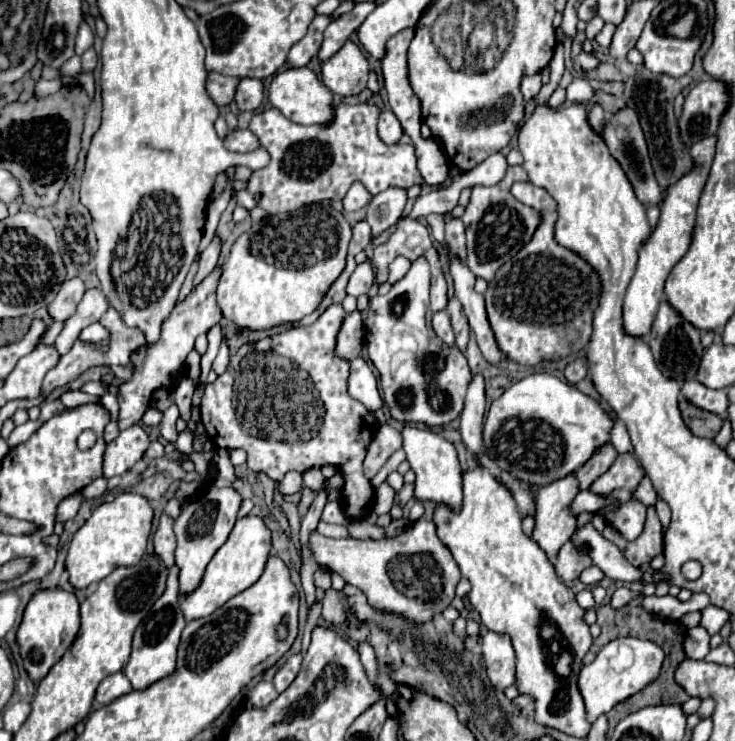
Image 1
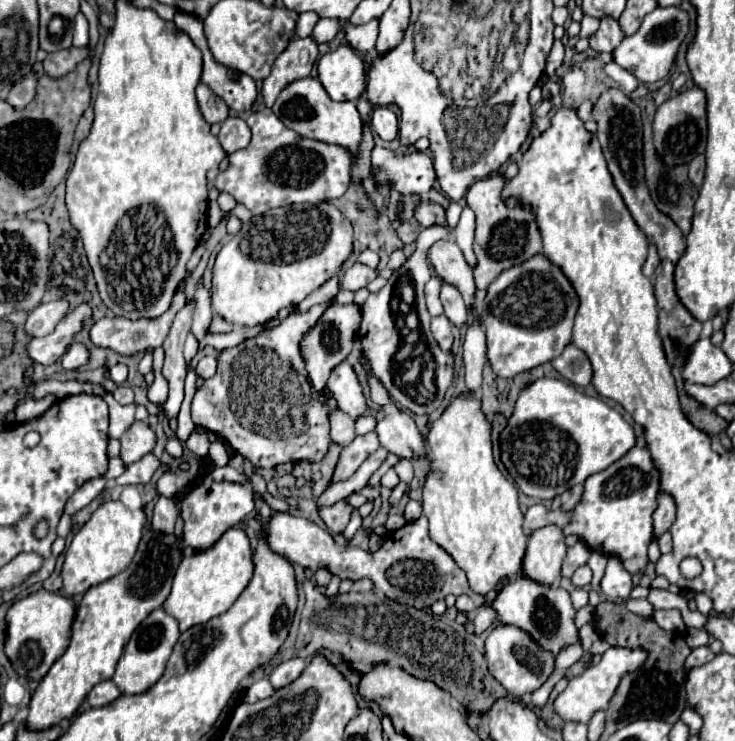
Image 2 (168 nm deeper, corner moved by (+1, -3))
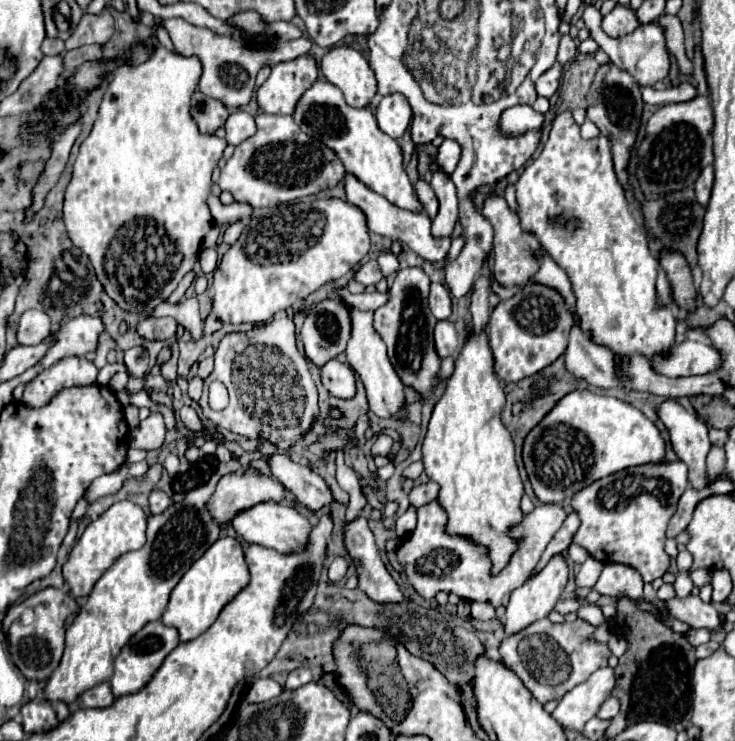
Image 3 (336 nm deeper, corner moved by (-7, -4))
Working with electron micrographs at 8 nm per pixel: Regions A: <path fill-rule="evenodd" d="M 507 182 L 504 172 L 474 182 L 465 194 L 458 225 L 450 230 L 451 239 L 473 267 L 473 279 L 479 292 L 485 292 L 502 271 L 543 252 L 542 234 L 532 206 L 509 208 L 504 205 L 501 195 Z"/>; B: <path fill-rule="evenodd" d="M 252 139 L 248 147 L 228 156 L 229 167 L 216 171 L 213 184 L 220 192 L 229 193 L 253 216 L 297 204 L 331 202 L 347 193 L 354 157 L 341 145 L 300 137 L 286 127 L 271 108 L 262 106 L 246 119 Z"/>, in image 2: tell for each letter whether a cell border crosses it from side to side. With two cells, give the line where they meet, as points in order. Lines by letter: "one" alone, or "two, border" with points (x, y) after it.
A: two, border (464, 204), (474, 214), (472, 250), (475, 262), (473, 268)
B: one

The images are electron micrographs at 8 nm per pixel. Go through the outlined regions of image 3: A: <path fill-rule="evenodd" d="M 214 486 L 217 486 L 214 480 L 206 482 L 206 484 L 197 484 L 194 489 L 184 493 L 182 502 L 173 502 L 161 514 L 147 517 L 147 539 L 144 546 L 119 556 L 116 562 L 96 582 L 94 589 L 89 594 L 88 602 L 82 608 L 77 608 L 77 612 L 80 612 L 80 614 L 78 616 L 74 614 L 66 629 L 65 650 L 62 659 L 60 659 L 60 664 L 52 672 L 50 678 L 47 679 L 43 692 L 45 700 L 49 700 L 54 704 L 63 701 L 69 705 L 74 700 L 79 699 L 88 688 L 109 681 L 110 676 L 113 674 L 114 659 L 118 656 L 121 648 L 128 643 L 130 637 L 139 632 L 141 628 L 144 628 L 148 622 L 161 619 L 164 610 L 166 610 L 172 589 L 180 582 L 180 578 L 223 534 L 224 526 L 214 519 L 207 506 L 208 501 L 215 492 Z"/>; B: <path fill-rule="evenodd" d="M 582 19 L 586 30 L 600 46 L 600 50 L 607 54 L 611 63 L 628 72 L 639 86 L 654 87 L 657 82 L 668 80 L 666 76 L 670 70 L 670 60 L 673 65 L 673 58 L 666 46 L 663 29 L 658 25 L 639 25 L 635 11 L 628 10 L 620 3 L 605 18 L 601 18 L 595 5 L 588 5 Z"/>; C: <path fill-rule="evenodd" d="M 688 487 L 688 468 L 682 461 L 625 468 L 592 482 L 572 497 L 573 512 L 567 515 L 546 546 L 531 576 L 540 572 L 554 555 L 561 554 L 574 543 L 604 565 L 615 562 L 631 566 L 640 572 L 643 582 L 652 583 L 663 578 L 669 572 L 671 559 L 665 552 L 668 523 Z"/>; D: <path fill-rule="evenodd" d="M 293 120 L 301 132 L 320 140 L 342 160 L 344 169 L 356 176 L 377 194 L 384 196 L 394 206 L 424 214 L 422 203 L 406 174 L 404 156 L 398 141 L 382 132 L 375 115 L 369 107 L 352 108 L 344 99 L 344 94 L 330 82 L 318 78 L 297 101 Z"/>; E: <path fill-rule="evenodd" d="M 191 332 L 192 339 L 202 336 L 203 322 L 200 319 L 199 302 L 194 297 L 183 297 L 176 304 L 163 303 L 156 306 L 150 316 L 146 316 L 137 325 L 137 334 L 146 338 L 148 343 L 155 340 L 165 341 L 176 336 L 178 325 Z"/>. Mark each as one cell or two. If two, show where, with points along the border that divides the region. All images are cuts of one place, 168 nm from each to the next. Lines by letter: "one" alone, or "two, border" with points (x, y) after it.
A: one
B: two, border (600, 17), (599, 24), (611, 37), (624, 35), (633, 30), (638, 24)
C: two, border (573, 512), (579, 518), (579, 525), (573, 534), (572, 542)
D: one
E: two, border (150, 316), (171, 315), (179, 323)

